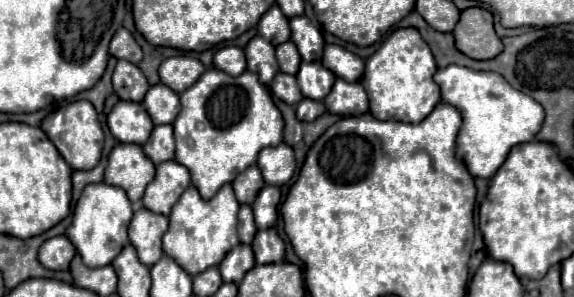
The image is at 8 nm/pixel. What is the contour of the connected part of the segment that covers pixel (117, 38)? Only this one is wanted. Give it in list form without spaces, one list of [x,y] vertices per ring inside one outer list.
[[[120,27],[116,31],[116,35],[110,41],[110,55],[114,55],[116,59],[124,59],[130,63],[140,63],[142,61],[142,49],[140,45],[134,41],[134,37],[130,35],[128,29]]]

